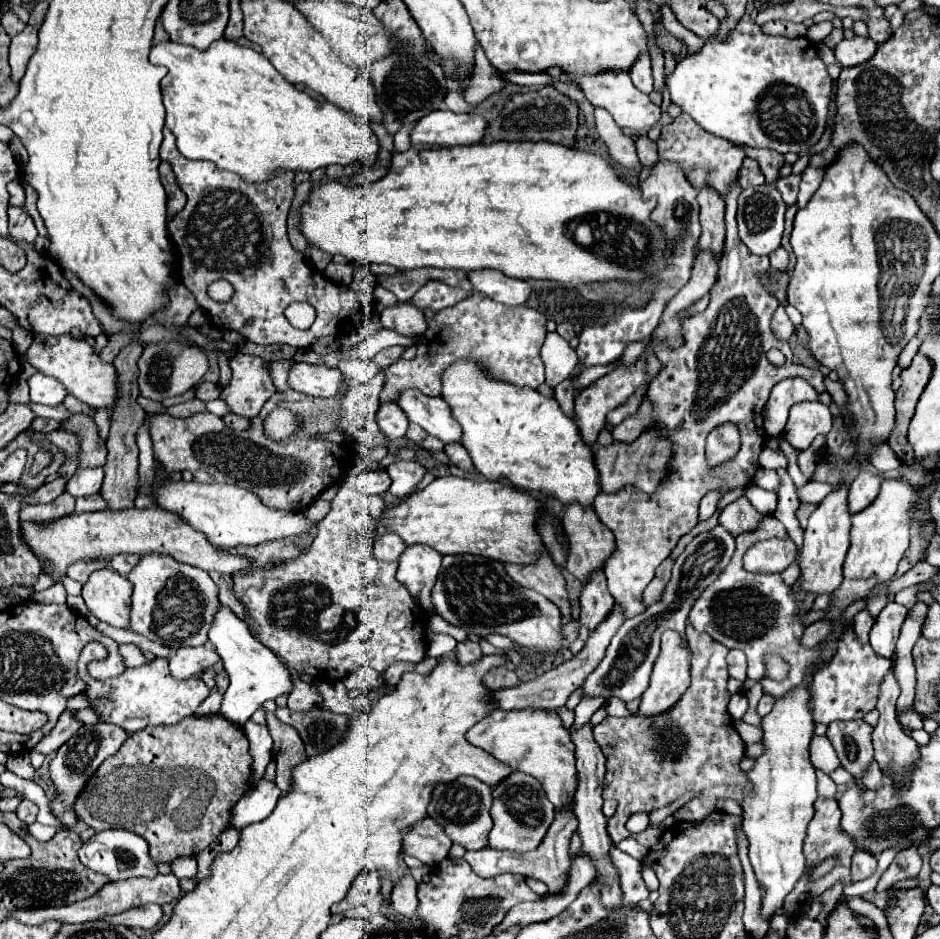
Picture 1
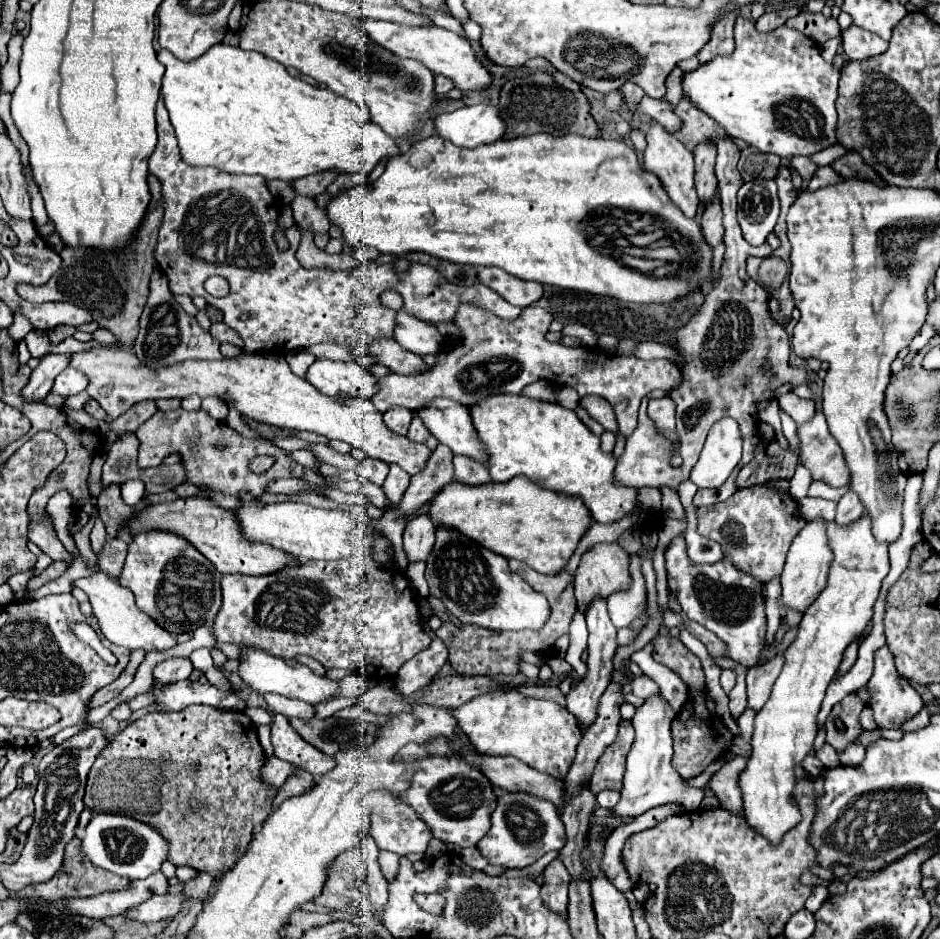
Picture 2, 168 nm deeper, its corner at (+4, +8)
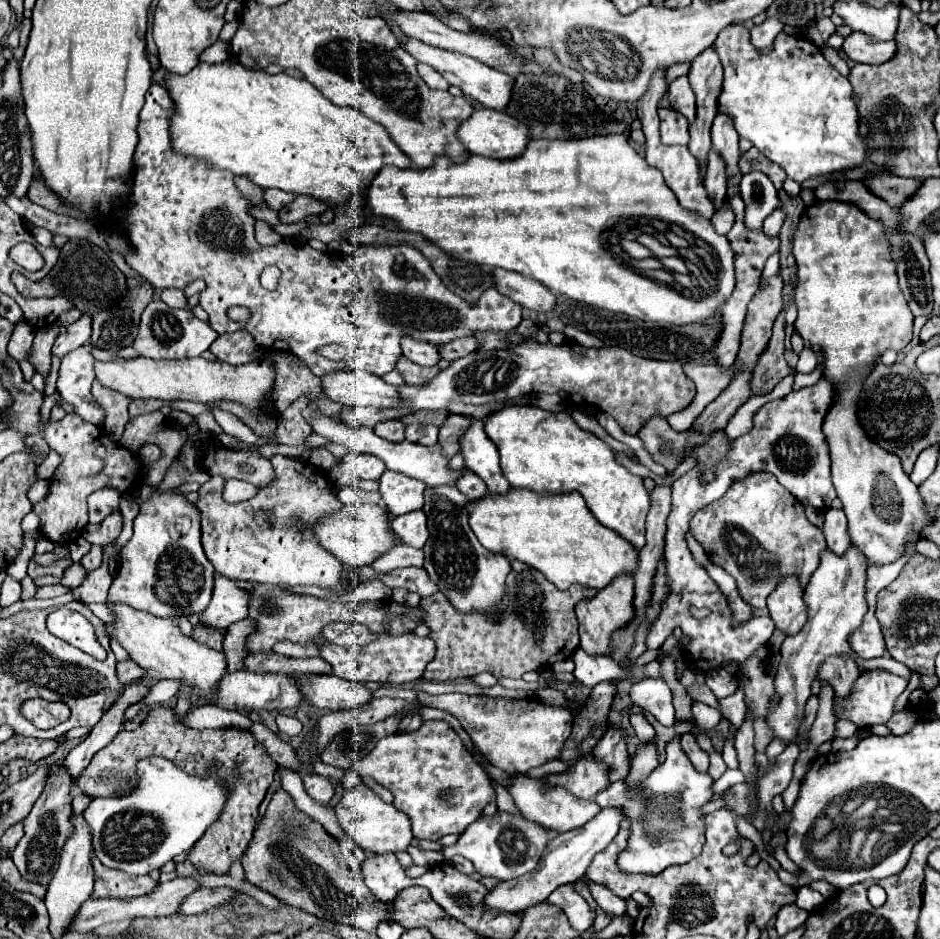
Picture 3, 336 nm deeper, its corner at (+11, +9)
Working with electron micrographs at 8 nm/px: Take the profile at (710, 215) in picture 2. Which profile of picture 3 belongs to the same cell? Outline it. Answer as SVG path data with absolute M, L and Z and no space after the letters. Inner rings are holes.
M714 149L708 153L708 165L706 165L706 177L704 177L704 185L716 205L716 209L722 207L724 203L724 197L726 197L726 189L728 189L728 183L726 183L726 163L724 159L720 157L720 153L716 153Z

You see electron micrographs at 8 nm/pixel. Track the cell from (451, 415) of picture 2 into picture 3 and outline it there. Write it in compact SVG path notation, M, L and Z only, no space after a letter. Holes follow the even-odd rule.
M476 419L472 423L472 429L468 429L468 433L464 433L464 441L460 441L460 443L462 443L466 467L488 485L490 493L502 495L512 489L512 485L508 483L508 479L502 473L498 449L486 437L484 425L480 425L480 419Z

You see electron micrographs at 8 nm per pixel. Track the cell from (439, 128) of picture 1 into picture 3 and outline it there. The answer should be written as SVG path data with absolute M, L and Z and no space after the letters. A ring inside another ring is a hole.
M492 109L474 111L472 117L464 125L460 125L458 137L460 137L460 141L464 141L464 147L470 153L482 155L488 159L498 159L498 161L508 161L508 159L520 157L520 153L524 153L524 149L530 141L530 133L524 123L516 121L514 117L510 117L506 113L498 113Z

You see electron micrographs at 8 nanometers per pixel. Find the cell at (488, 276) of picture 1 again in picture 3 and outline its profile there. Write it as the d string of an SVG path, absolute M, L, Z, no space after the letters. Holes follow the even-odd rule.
M496 269L494 277L496 277L496 289L500 293L506 293L506 297L512 297L526 309L548 313L556 307L556 295L532 277L524 277L508 269Z

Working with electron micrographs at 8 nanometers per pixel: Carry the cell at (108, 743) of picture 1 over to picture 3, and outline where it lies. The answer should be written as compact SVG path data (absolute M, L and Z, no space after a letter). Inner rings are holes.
M64 767L56 769L56 773L52 773L52 777L48 781L48 789L44 789L44 793L36 801L34 809L22 821L26 833L20 839L20 843L12 855L12 861L18 867L22 879L34 881L34 883L40 883L46 887L50 883L50 879L54 877L54 873L58 869L62 845L68 839L68 833L72 831L72 827L70 827L70 815L72 815L70 789L72 789L72 781L70 781L66 769Z

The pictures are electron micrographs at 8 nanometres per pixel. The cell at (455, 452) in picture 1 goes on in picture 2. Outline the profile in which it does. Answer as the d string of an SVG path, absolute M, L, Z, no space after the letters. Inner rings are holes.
M455 454L453 456L453 464L455 464L455 480L463 482L463 484L485 484L491 482L489 470L485 464L469 458L469 456L461 456Z

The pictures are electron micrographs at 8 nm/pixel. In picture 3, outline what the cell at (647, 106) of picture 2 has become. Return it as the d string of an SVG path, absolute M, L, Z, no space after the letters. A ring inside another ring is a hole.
M658 109L660 139L664 145L688 145L688 119L674 109Z

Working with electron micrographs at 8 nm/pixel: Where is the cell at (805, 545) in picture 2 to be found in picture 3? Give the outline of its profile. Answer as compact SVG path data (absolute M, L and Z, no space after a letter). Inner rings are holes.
M786 577L776 591L768 597L768 611L778 631L786 635L796 635L806 623L804 591L796 577Z

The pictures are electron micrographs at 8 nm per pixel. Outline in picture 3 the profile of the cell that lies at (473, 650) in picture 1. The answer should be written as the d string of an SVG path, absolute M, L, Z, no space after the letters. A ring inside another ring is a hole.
M514 559L512 571L506 579L504 599L498 603L498 613L502 617L500 623L494 623L492 615L484 615L484 611L456 611L448 597L438 591L432 597L422 597L418 605L422 615L416 611L406 611L402 615L388 617L384 629L388 629L390 635L412 633L418 623L424 623L430 629L428 637L436 643L436 657L424 671L424 679L428 681L454 681L474 677L482 671L488 671L494 677L518 679L526 671L548 669L556 661L568 659L572 651L578 649L578 621L574 607L594 595L596 589L582 585L572 585L572 589L560 591L540 571ZM566 645L570 645L570 653L566 653L566 657L554 657Z

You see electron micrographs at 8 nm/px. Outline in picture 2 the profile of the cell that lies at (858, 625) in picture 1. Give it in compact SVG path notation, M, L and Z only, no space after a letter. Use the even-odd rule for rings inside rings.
M853 640L853 642L847 646L847 650L843 652L843 662L841 662L841 666L839 666L839 672L837 672L835 676L843 676L843 674L855 664L855 660L857 660L857 648L859 648L859 640Z

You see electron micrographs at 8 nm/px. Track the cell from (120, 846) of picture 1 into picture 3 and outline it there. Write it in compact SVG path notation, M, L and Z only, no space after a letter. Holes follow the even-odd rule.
M146 757L136 763L136 785L120 797L92 799L84 817L92 825L94 853L112 867L132 875L160 869L180 853L188 853L206 829L220 817L230 783L210 765L202 775L188 775L164 757Z

